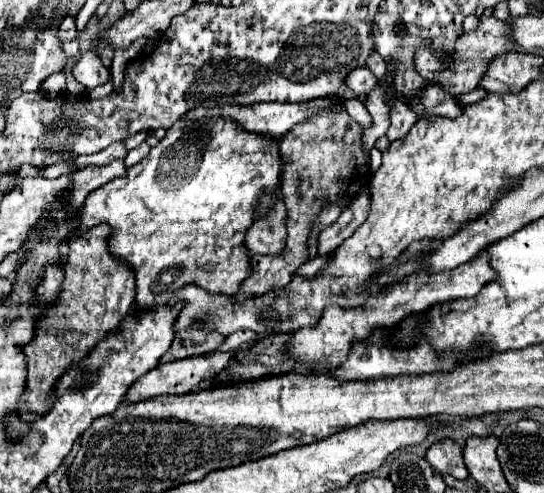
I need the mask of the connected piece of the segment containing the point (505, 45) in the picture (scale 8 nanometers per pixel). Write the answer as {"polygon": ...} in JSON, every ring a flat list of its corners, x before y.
{"polygon":[[479,16,479,26,473,32,463,32,455,46,453,52,449,52,449,56,443,56,441,52,433,50,433,44,429,40,425,40,423,44,417,46,413,62,415,62,415,70,429,82,441,86,445,92,453,94,453,96,461,96,465,92,471,92,473,88,479,86,479,80,485,72,485,66,489,64,489,60,493,60,499,54,505,54,509,50,515,50,513,44,507,40,509,36,509,26,503,20,497,18,485,18]]}

